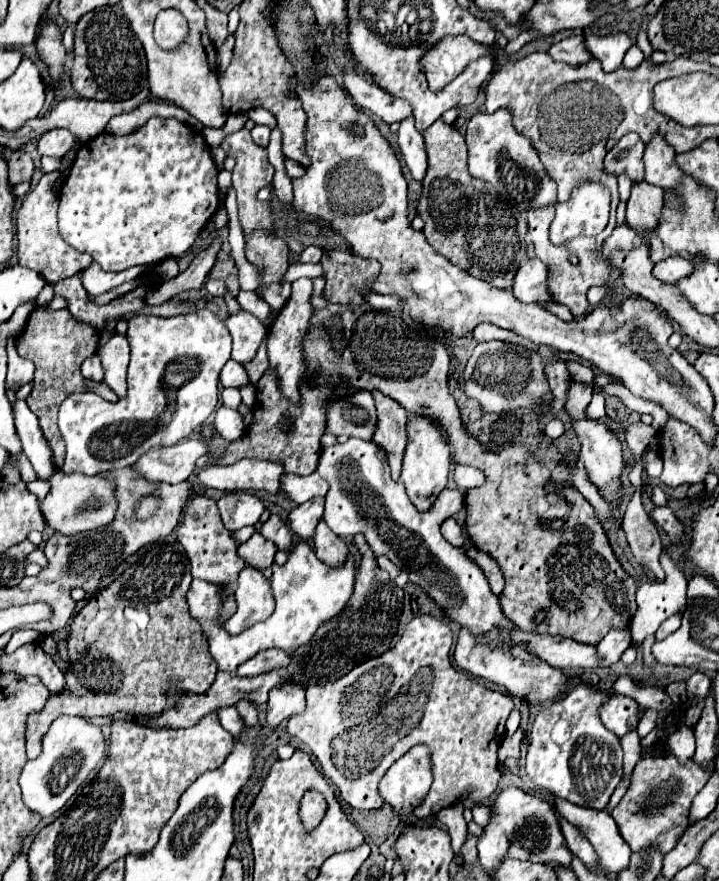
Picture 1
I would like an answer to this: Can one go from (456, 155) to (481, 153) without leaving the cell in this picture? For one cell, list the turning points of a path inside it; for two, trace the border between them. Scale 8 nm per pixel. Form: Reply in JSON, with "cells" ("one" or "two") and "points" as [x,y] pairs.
{"cells":"two","points":[[463,131],[469,155],[467,166],[470,175],[492,185],[504,199],[508,200],[509,204],[512,204],[517,211],[525,214]]}

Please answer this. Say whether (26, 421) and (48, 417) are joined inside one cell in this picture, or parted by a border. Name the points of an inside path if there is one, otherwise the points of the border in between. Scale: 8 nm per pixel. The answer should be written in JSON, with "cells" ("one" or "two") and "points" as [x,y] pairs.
{"cells":"two","points":[[30,409],[39,419],[41,430],[44,437],[48,440],[53,453],[54,463],[58,469]]}

